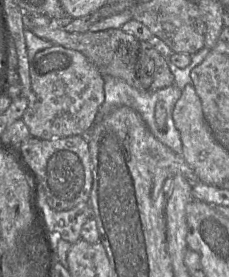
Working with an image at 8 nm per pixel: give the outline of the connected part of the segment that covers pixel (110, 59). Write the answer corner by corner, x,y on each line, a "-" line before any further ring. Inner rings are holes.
108,29
99,32
87,31
84,36
84,52
87,59
103,75
109,75
126,81
141,92
154,93
174,84
174,75
170,62
148,41
141,41
121,29

